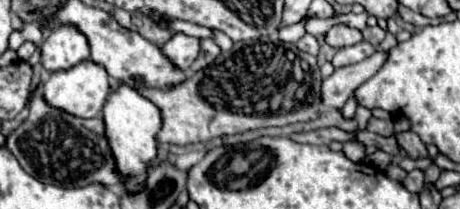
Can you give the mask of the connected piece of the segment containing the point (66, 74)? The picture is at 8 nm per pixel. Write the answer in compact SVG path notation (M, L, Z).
M90 60L80 62L78 66L70 68L70 70L54 72L44 82L44 100L48 102L48 106L58 108L58 110L78 116L78 118L94 118L102 110L108 94L110 94L110 82L108 82L106 70L102 70L102 66L98 66Z

